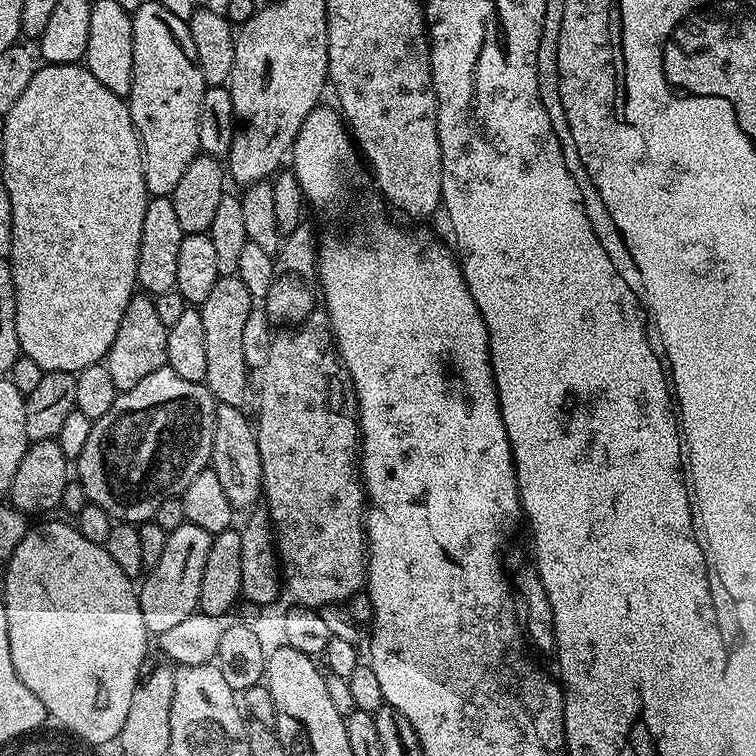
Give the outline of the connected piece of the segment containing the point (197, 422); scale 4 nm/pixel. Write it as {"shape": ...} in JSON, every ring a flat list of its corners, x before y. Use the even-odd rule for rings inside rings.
{"shape":[[165,366,154,370,154,374,146,374,146,378,142,378,142,382,138,382,138,386,134,386,129,392,119,393,114,406,110,406,110,410,106,410,106,414,102,414,102,418,92,422,90,438,87,440,86,446,83,447,82,454,74,461,75,479,82,486,82,490,87,494,89,501,100,506,106,514,111,516,113,521,127,522,137,526,151,521,155,517,158,506,162,506,162,502,183,496,186,486,190,486,190,482,194,482,194,478,198,478,198,474,204,468,209,467,212,459,216,406,217,401,212,399,211,392,203,383,186,382,186,378,178,378,178,374,174,374,172,368]]}

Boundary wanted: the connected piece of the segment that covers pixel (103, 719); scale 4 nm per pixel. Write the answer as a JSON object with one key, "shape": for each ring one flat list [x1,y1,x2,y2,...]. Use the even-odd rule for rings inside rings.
{"shape":[[52,520,49,524,40,524,29,527,28,533,18,542,18,546,6,561,8,569,4,572,4,596,2,602,6,606,6,622,10,634,10,658,14,662,14,670,18,678,42,702,44,708,52,708,52,712,64,720,68,727,76,729,80,735,88,736,89,740,104,740,112,736,117,728,120,728,121,721,126,720,126,713,130,710,130,698,134,694,138,681,141,679,140,667,144,664,144,655,148,652,148,639,150,633,146,622,142,618,140,609,140,598,133,581,125,572,118,570,118,562,110,558,110,554,104,549,103,544,95,544,84,538,76,526,71,523,63,524,60,520]]}

